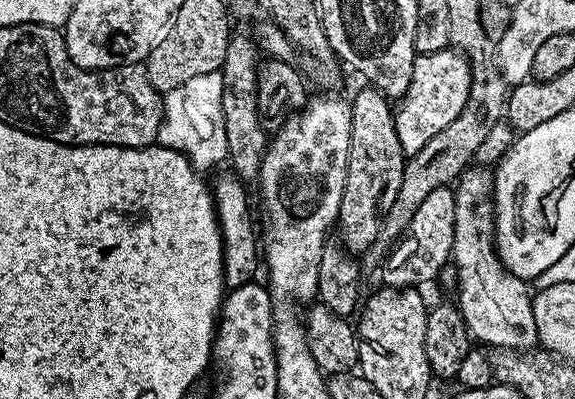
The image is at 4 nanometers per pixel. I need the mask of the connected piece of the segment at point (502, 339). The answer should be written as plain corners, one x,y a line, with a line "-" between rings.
475,164
459,175
453,186
453,267
459,273
457,305
472,339
484,338
488,347
535,348
541,339
533,316
533,290
505,268
495,249
495,176
486,165

